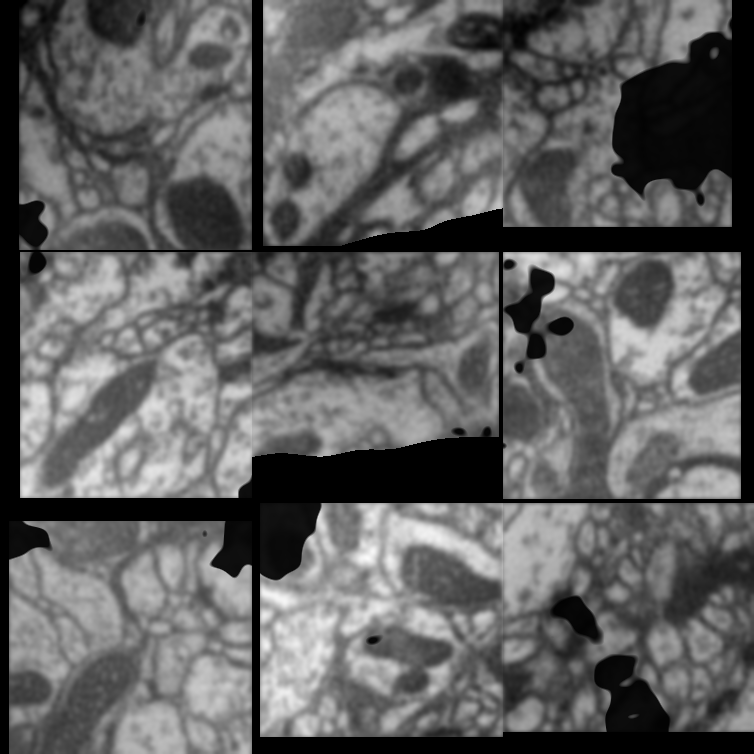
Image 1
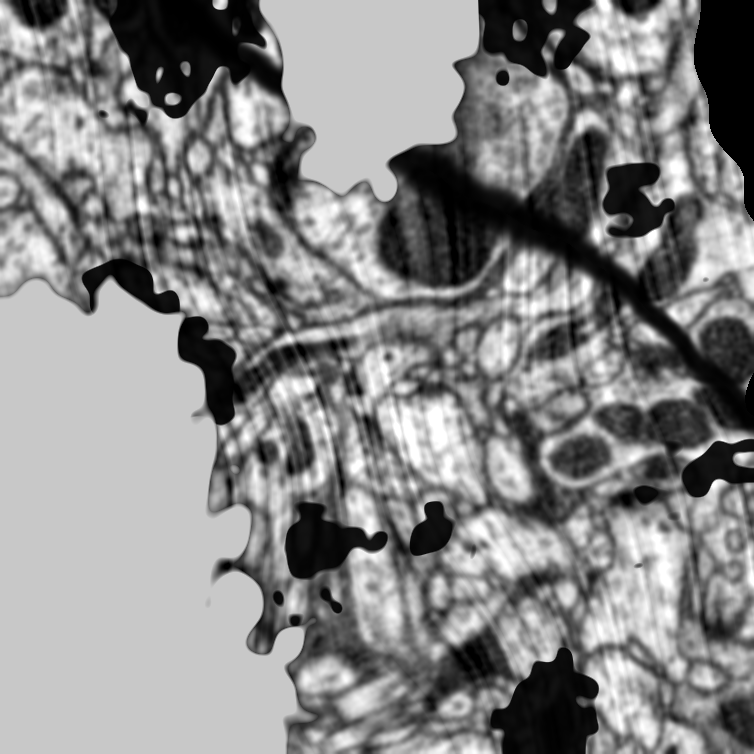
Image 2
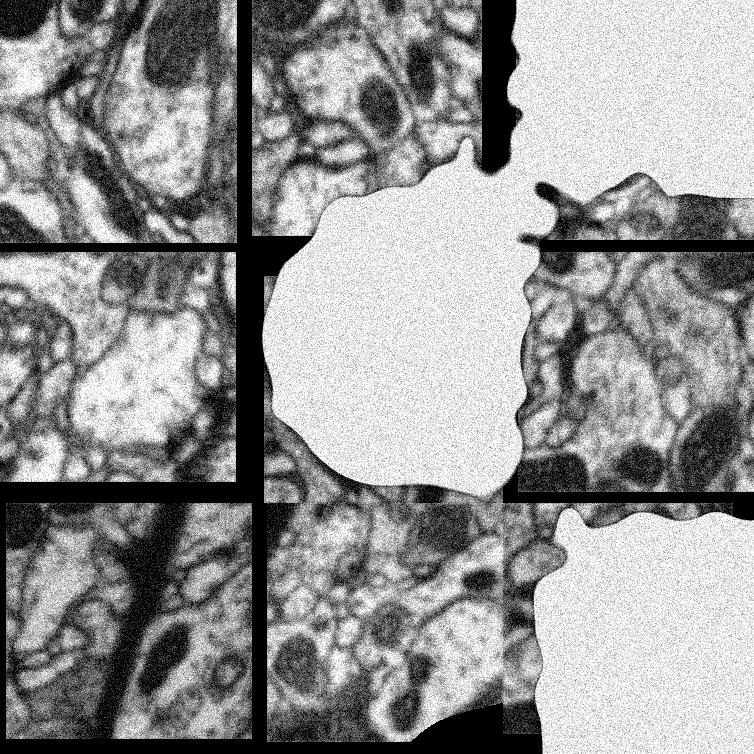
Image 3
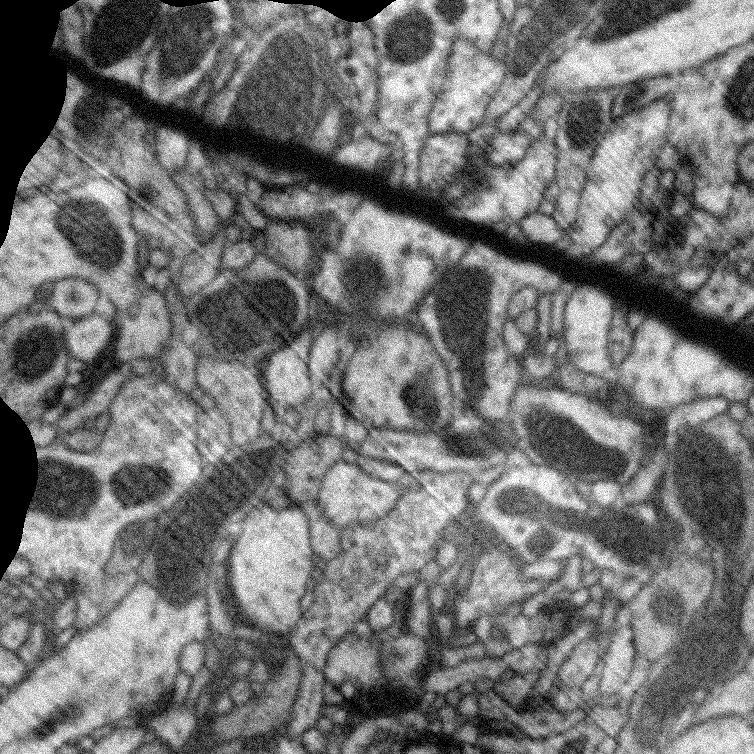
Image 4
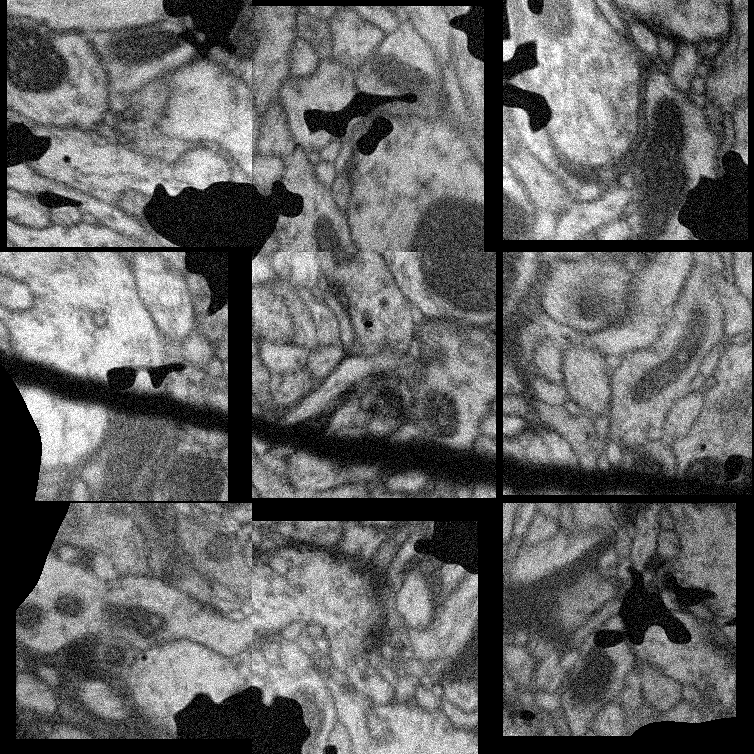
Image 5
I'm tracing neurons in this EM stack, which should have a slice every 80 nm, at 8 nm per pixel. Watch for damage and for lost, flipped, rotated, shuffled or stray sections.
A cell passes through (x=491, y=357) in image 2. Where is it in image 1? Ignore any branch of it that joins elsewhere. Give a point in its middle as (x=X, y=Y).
(x=140, y=589)

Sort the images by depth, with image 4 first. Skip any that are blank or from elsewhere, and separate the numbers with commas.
4, 1, 3, 5, 2

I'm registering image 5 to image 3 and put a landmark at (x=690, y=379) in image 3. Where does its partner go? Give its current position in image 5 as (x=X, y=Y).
(x=661, y=414)

